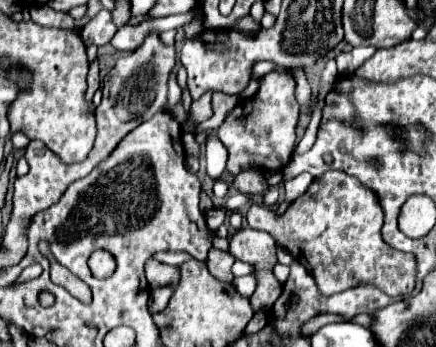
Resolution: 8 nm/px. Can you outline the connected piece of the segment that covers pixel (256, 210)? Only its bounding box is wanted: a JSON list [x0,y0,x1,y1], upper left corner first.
[246,171,416,297]

